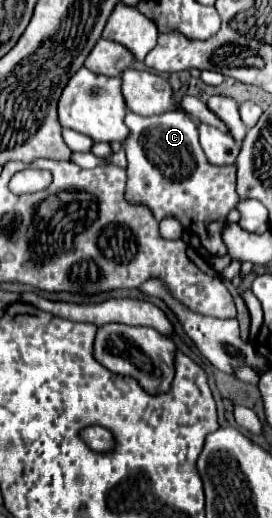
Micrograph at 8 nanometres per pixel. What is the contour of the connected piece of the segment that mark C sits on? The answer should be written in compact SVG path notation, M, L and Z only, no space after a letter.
M180 110L160 114L156 118L144 118L130 112L126 116L126 126L132 130L130 140L124 144L128 158L126 198L152 208L152 214L158 220L170 214L176 216L184 230L200 234L202 246L210 254L224 256L226 246L220 234L226 226L228 212L238 202L236 164L210 164L198 142L196 122Z

